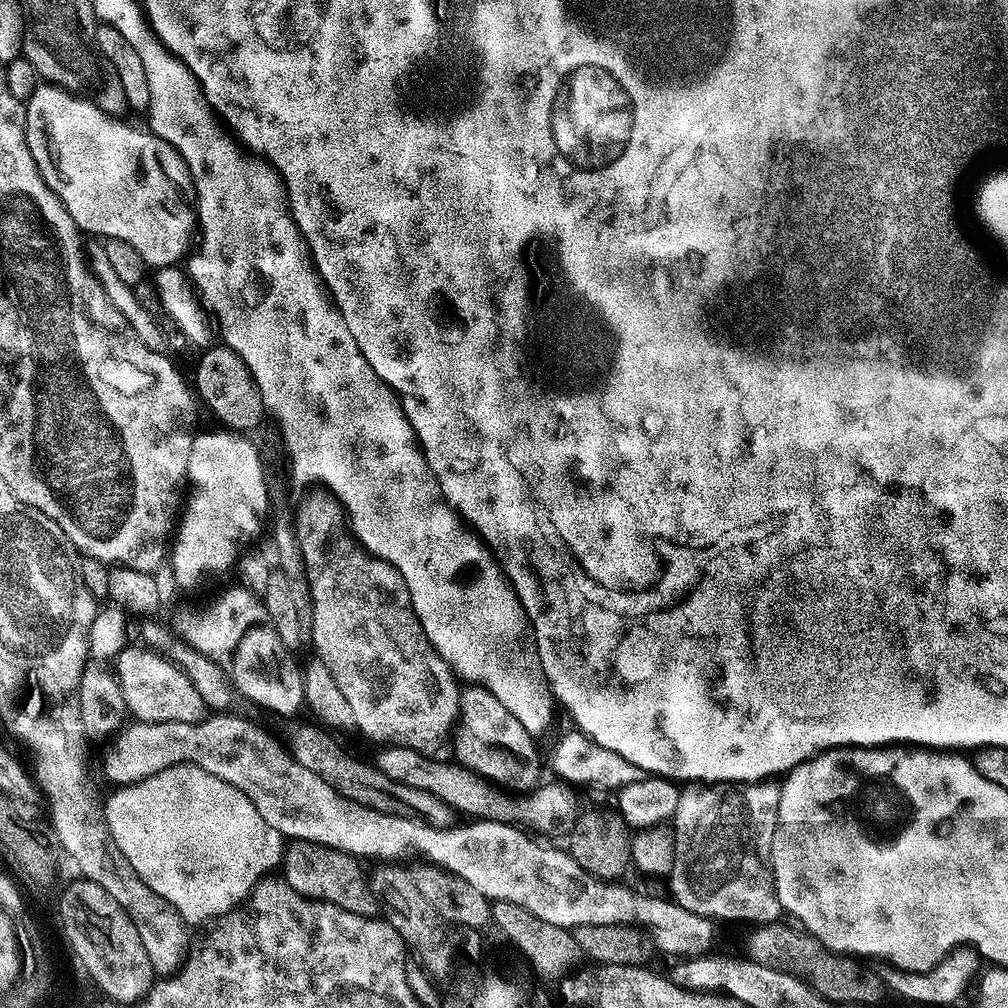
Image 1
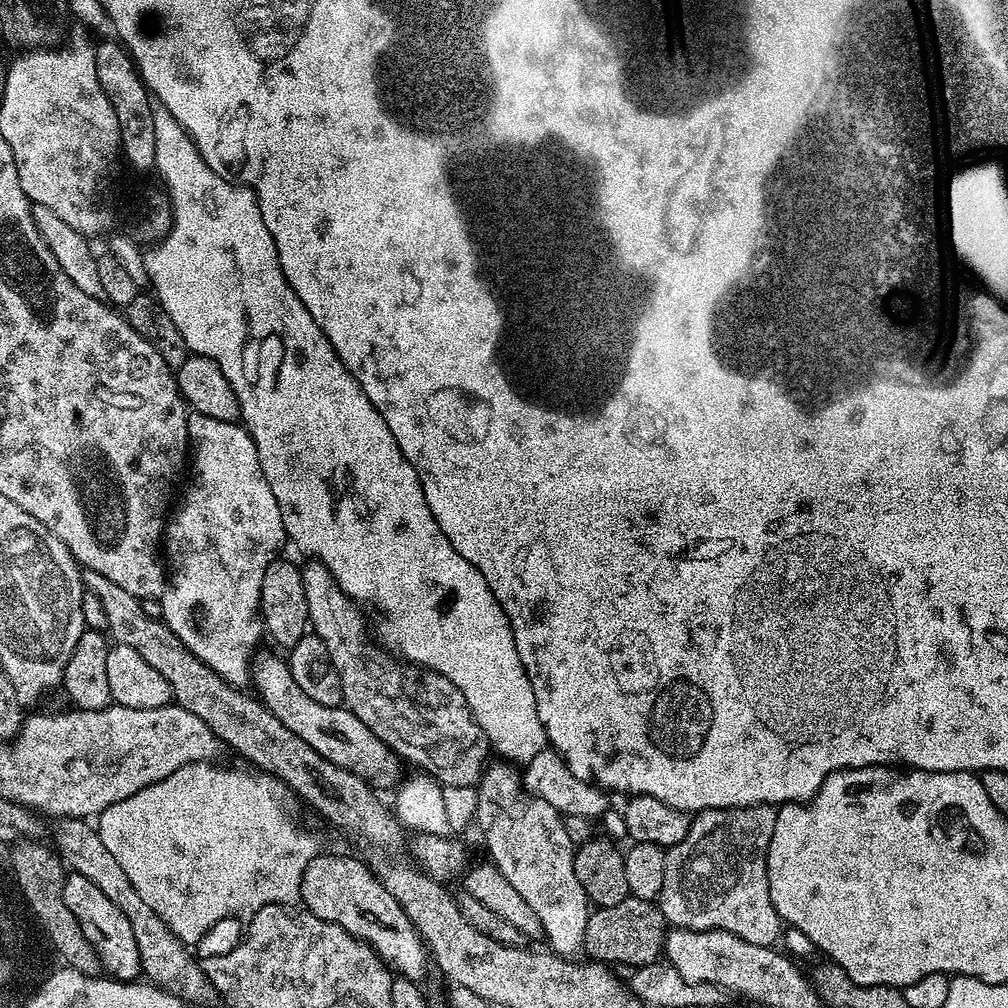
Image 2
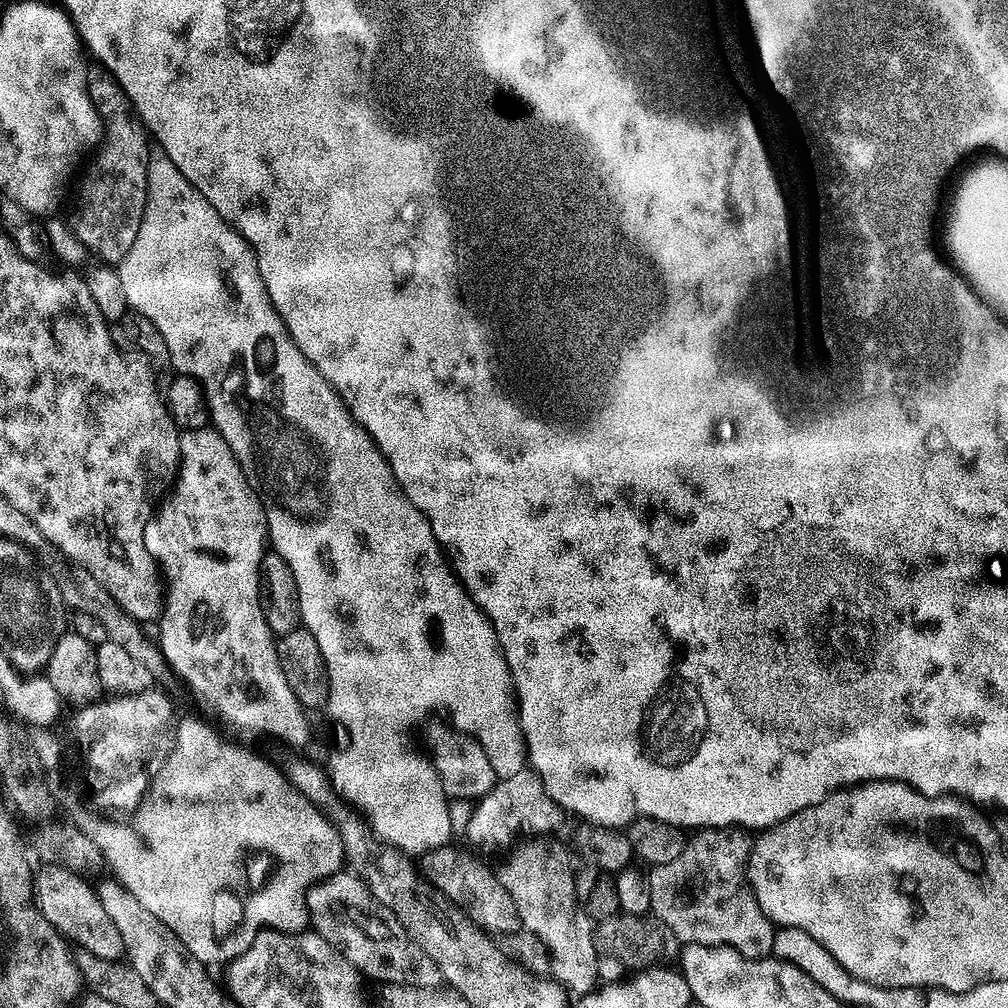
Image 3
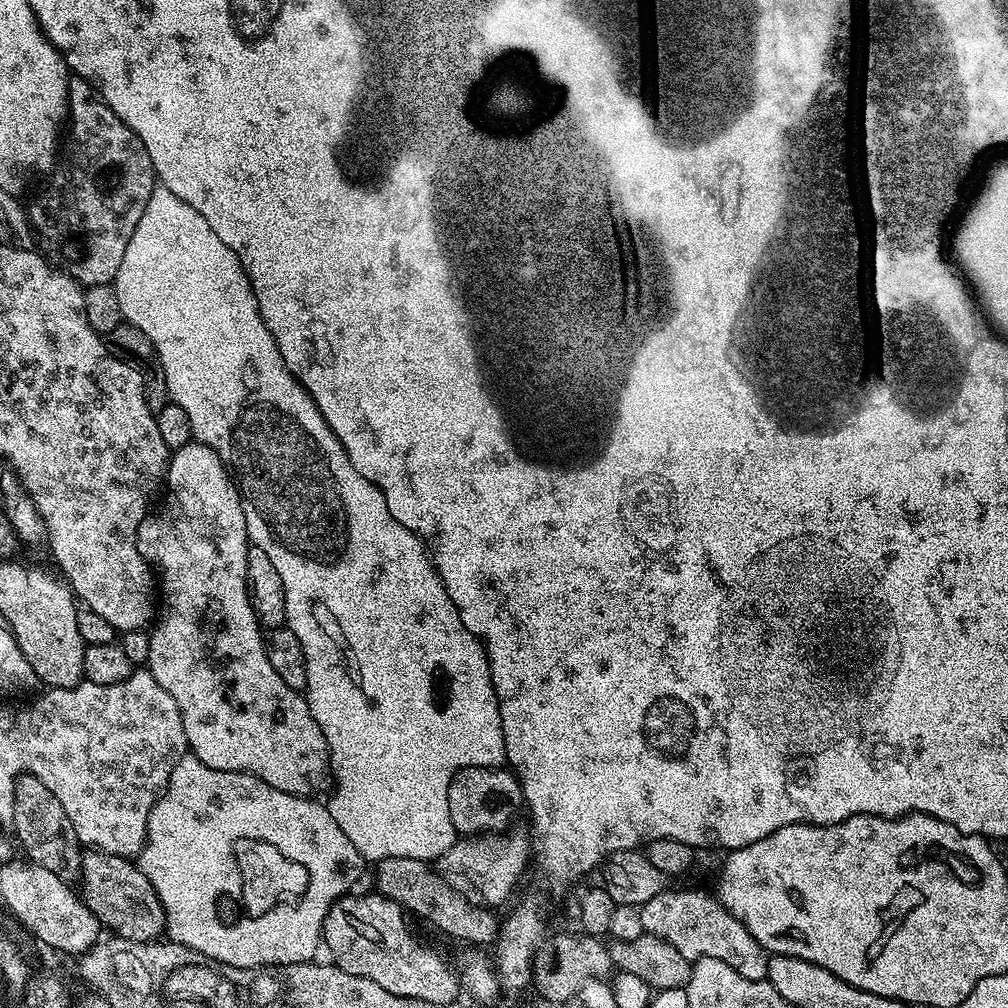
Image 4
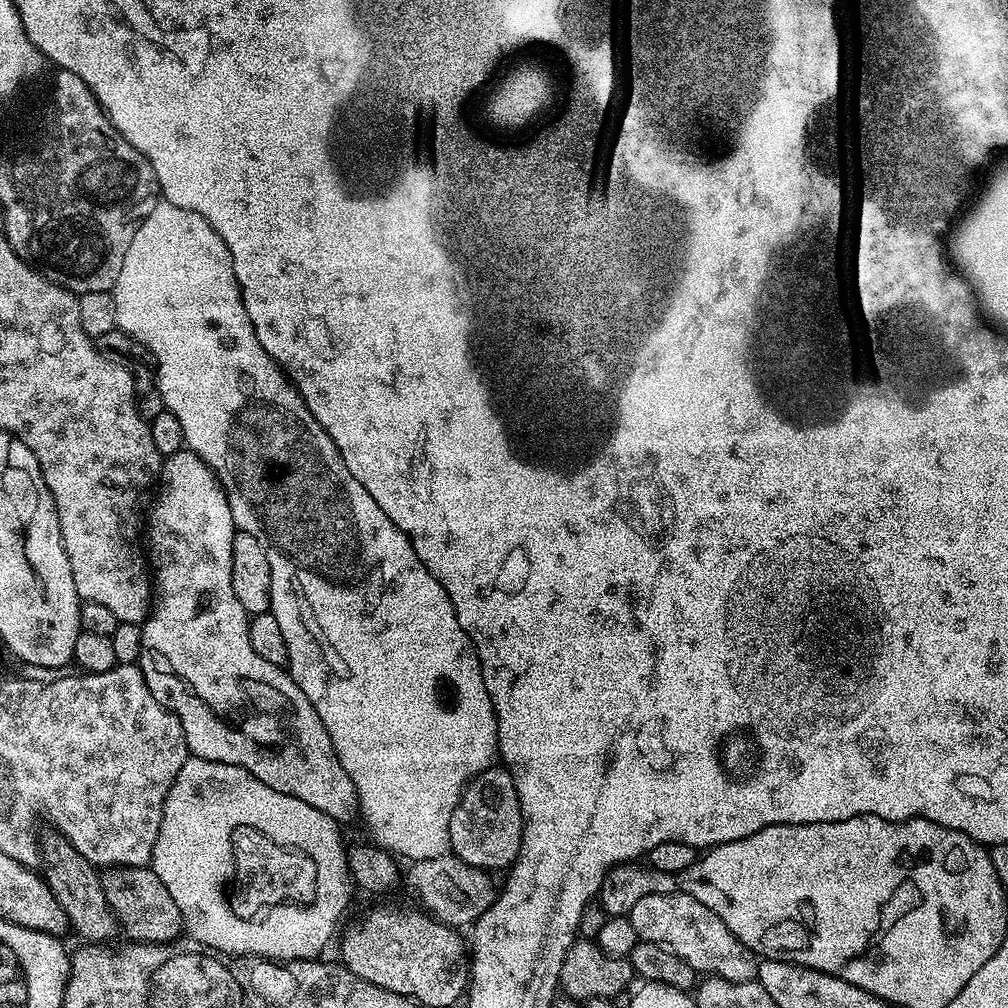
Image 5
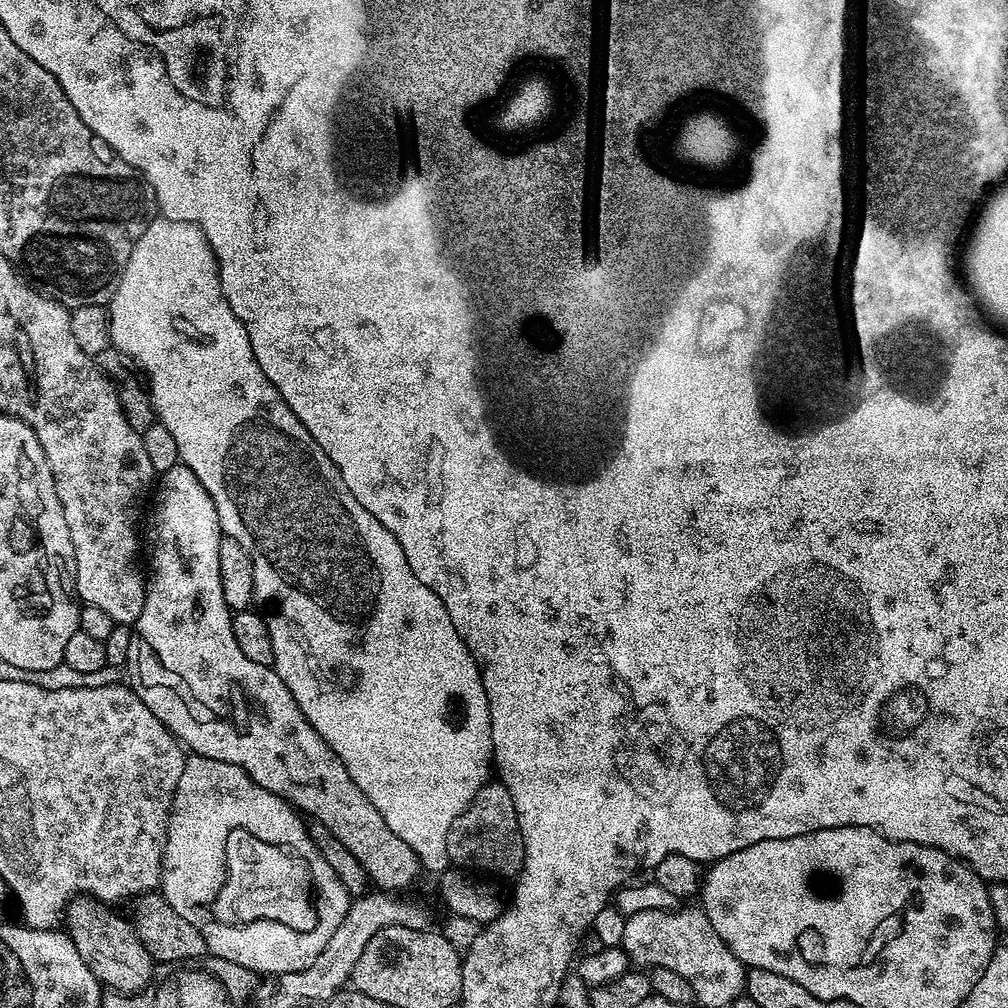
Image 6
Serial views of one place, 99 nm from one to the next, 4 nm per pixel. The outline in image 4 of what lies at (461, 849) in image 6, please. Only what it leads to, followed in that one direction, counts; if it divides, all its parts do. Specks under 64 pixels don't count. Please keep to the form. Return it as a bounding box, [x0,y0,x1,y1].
[448,766,521,838]

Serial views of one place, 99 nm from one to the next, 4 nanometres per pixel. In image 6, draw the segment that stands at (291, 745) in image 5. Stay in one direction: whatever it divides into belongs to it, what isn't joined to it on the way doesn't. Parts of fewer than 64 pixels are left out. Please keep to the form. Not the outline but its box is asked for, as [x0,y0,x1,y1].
[126,462,422,894]

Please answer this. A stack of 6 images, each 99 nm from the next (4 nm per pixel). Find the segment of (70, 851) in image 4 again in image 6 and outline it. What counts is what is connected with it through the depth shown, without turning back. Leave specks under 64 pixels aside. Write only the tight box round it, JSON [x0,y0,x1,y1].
[66,894,154,994]

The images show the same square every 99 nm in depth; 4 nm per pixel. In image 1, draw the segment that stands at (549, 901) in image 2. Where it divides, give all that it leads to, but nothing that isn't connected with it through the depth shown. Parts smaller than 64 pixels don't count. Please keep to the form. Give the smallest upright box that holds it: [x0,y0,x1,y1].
[452,685,543,792]

